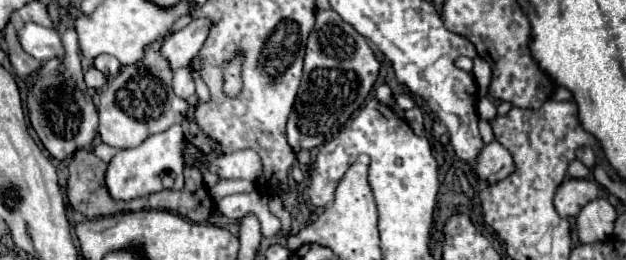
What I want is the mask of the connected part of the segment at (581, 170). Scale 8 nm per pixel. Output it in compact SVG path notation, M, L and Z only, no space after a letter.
M574 160L568 167L568 173L573 178L587 178L591 174L591 169L579 160Z

